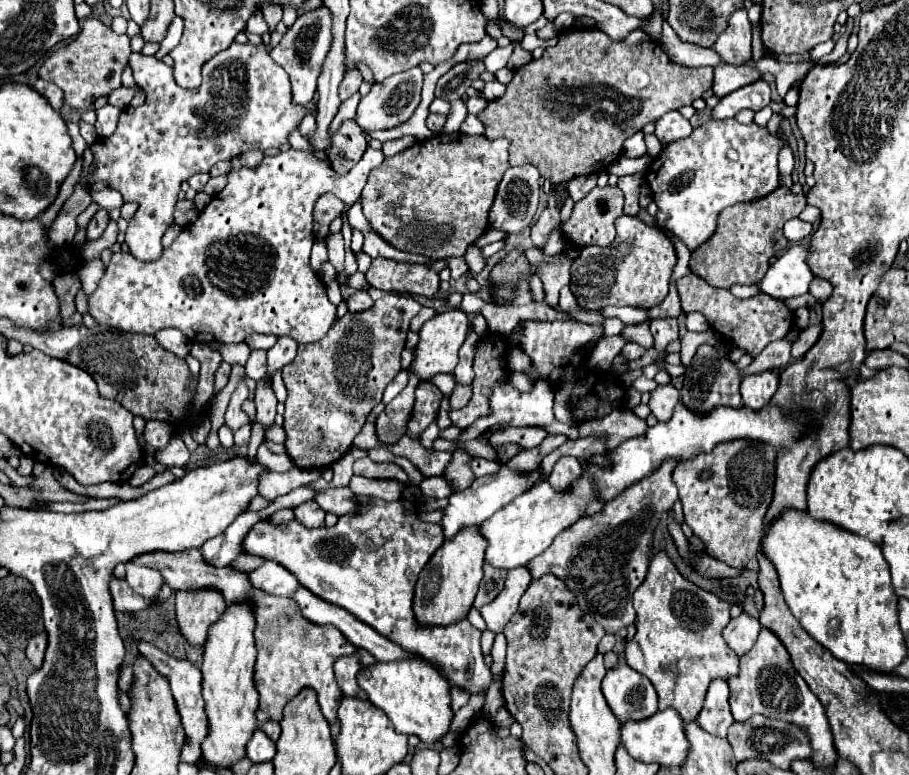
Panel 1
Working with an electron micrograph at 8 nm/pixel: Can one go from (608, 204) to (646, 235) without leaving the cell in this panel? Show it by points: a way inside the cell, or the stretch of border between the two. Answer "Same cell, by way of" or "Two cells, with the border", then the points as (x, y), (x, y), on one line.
Two cells, with the border (579, 251), (582, 248), (585, 248), (589, 245), (596, 245), (601, 247), (611, 246), (617, 234), (614, 222), (623, 213)

